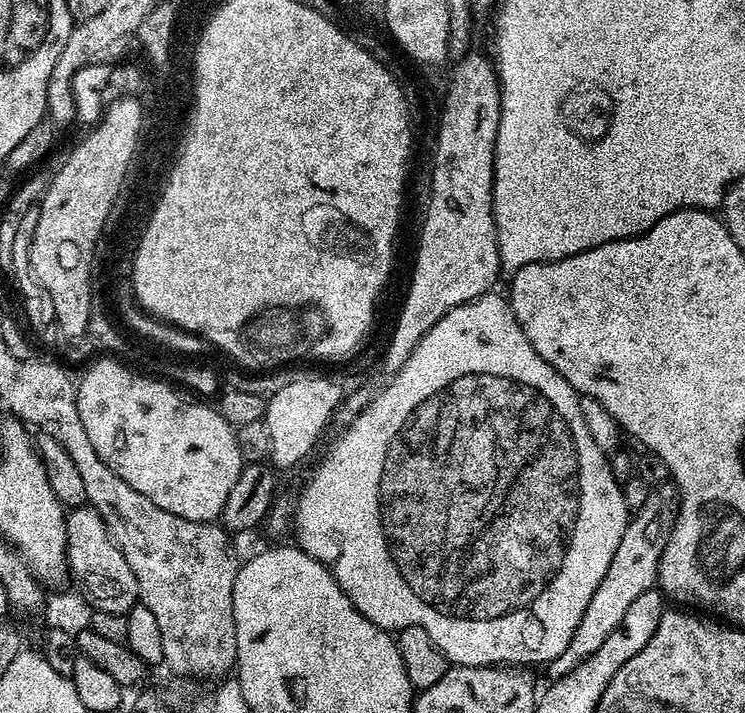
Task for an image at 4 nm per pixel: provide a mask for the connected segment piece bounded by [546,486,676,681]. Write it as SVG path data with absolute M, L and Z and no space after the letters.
M659 487L648 496L646 505L637 509L629 519L626 533L618 542L618 549L615 550L610 568L595 590L589 605L586 606L586 612L574 632L571 645L563 651L558 659L552 660L546 666L549 681L561 680L562 677L574 670L575 666L580 665L591 654L594 654L625 617L630 604L638 598L638 595L657 583L660 558L664 552L665 542L668 540L672 521L675 517L676 508L673 500L674 492L671 487Z

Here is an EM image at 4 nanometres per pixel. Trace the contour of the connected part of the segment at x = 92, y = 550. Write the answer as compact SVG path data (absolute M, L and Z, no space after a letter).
M91 506L71 509L65 515L68 539L68 571L75 587L98 612L127 614L140 599L138 578L126 563L122 550L112 541L106 522Z

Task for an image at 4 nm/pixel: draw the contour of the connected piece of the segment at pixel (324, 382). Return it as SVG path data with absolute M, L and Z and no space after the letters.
M300 376L297 380L288 380L276 393L266 400L263 422L270 436L270 460L280 468L292 468L295 464L300 464L312 452L312 447L320 440L320 435L324 432L324 427L331 422L332 416L337 415L342 403L342 391L332 380L327 380L324 376Z

